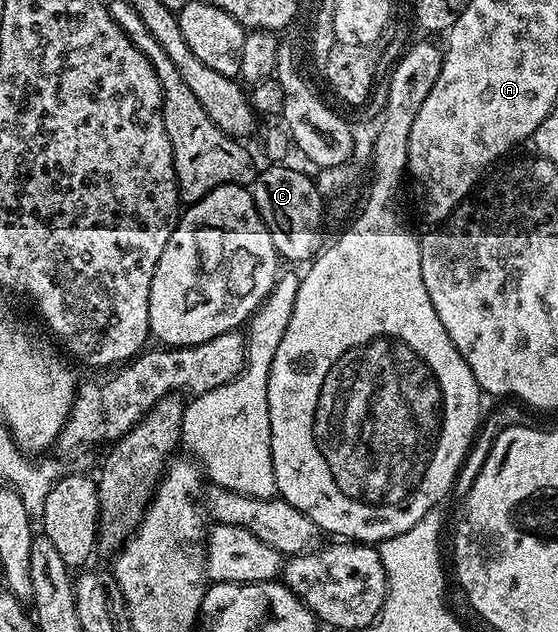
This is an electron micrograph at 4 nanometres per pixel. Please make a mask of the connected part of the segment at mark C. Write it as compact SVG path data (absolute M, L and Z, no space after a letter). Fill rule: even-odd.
M272 163L269 169L261 168L250 192L260 217L274 239L274 247L281 258L308 263L322 248L320 236L324 233L325 198L319 193L315 180L300 169L291 169L287 163Z

